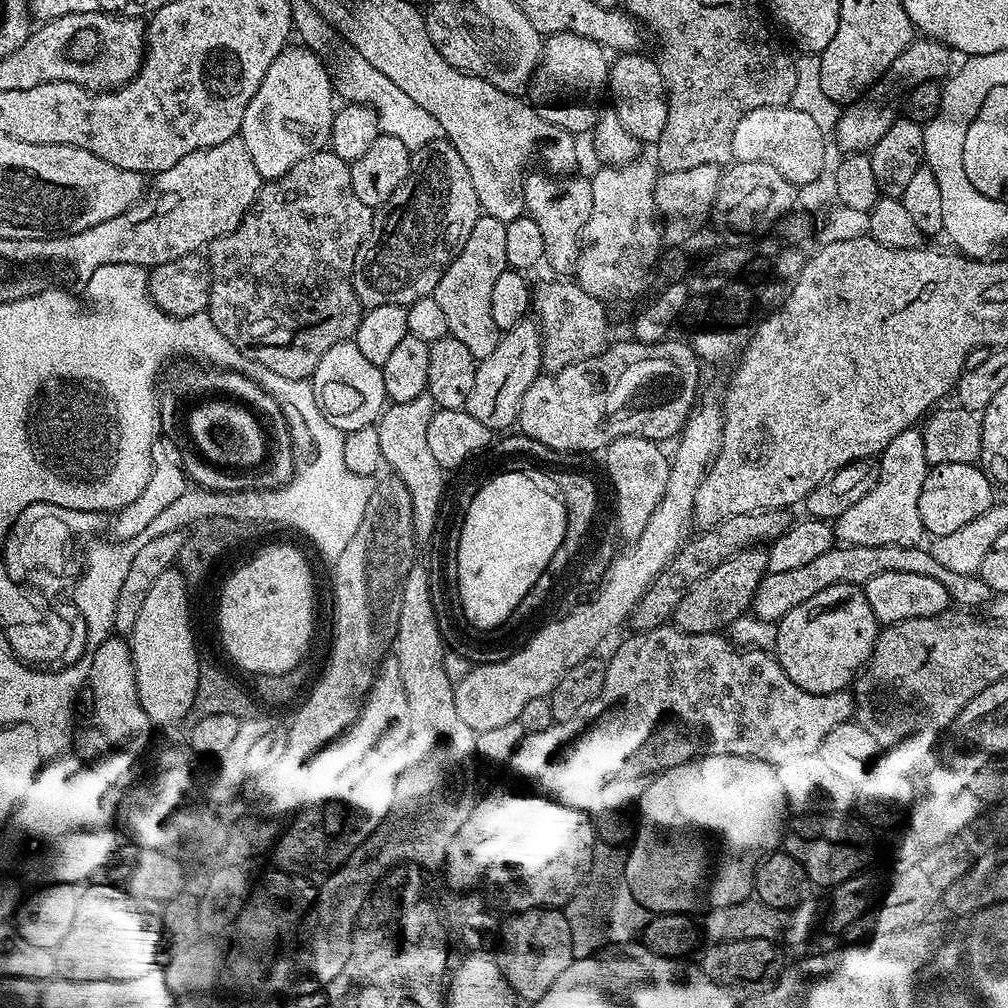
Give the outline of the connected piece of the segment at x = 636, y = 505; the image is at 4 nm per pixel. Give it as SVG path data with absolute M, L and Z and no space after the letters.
M623 436L610 442L599 453L598 459L612 483L611 495L619 503L619 524L625 537L634 538L650 522L650 514L666 494L668 485L669 457L659 443L638 436Z

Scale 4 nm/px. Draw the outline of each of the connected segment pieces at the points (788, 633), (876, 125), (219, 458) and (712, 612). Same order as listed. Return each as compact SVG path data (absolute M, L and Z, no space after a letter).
M835 584L826 590L818 590L818 594L814 594L814 598L806 598L802 606L794 606L794 610L783 616L775 628L774 655L780 668L788 675L790 682L794 682L794 686L802 686L802 690L814 694L845 691L867 665L878 635L876 615L874 610L870 610L870 602L866 602L863 587L858 584Z
M927 38L913 39L912 43L890 62L883 76L879 76L859 100L853 100L841 111L838 126L834 133L836 144L841 153L854 152L871 153L878 141L894 126L896 120L901 119L902 109L906 104L906 97L919 84L931 84L945 79L957 67L958 56L951 48L940 42L933 42Z
M208 398L197 404L200 405L188 416L188 428L192 431L193 441L191 440L191 443L205 460L220 466L229 466L236 470L252 470L263 465L270 444L266 439L265 425L252 409L227 398Z
M760 546L745 548L731 560L722 562L722 566L710 570L710 574L706 574L701 580L689 583L684 589L683 596L676 601L676 608L670 617L671 623L681 632L692 634L719 633L724 630L720 628L726 627L727 624L735 625L741 619L739 618L740 610L743 606L745 609L752 593L755 592L760 580L767 572L767 551Z

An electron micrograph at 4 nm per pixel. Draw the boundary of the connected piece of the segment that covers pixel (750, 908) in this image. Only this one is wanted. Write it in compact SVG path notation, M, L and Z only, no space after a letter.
M749 898L742 902L734 902L734 906L709 908L703 913L703 939L705 936L705 941L713 944L749 940L750 938L771 940L777 946L804 944L808 940L808 935L816 928L816 904L814 900L812 898L803 900L802 903L793 908L775 908L774 906L766 906L758 899Z

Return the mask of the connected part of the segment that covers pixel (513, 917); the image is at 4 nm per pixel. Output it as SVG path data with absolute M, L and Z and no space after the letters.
M531 908L511 913L507 918L500 928L500 949L494 952L494 959L501 976L510 982L521 1001L531 1002L542 998L554 986L554 978L573 962L570 922L558 908Z

